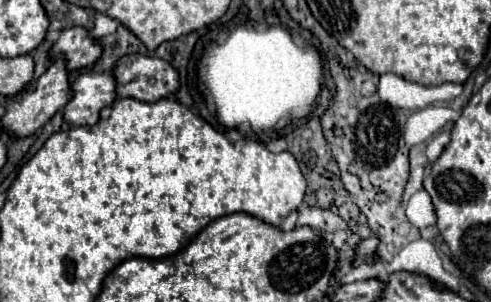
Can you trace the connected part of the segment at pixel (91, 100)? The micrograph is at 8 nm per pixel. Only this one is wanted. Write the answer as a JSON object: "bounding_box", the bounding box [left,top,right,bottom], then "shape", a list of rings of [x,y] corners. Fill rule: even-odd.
{"bounding_box":[62,72,116,126],"shape":[[[110,72],[78,76],[70,86],[72,98],[62,108],[64,122],[70,126],[94,126],[100,120],[98,112],[114,102],[114,88],[116,84]]]}

